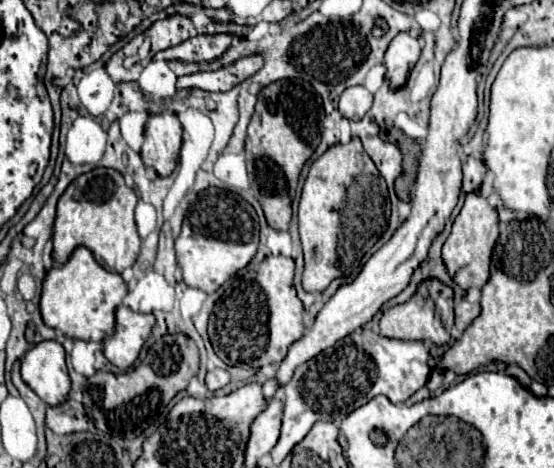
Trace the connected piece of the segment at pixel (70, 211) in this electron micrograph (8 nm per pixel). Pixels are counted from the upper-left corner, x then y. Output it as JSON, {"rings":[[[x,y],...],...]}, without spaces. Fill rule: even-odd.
{"rings":[[[94,168],[78,176],[58,200],[54,230],[52,230],[52,258],[64,264],[74,248],[86,246],[106,266],[122,272],[132,266],[140,252],[140,238],[134,222],[134,208],[138,196],[126,186],[124,176],[112,168]]]}

